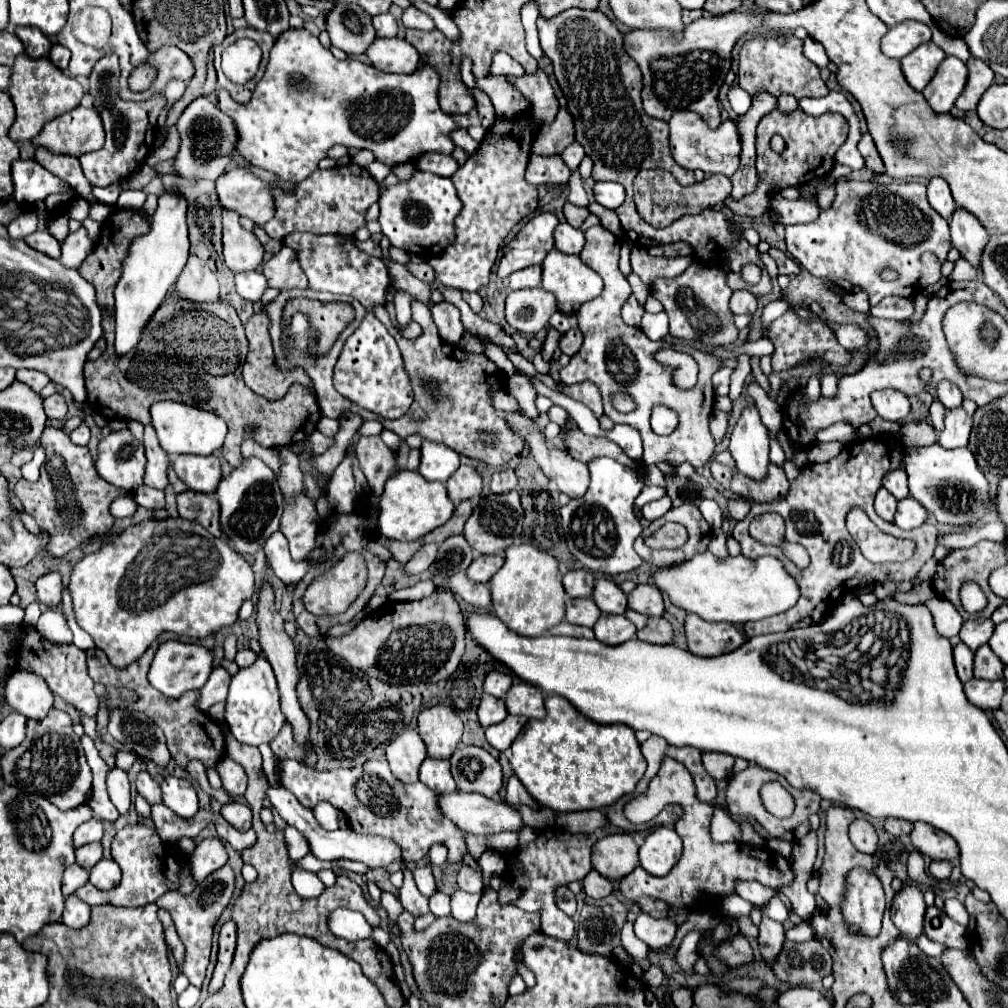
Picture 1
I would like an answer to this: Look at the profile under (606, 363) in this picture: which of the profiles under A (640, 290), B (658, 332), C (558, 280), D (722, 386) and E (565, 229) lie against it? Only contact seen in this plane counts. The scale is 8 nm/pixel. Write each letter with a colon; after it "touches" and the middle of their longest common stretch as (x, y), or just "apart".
A: touches (629, 285)
B: touches (649, 337)
C: touches (600, 278)
D: touches (712, 382)
E: touches (584, 243)

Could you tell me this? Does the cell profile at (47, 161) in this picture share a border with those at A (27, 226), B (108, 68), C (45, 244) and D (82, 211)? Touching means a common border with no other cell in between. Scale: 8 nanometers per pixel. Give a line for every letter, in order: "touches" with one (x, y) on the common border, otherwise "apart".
A: apart
B: touches (83, 173)
C: apart
D: touches (84, 199)

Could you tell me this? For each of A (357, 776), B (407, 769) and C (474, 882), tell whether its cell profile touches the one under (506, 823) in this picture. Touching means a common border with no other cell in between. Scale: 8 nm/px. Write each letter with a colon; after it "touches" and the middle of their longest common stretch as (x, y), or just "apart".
A: touches (447, 817)
B: apart
C: apart

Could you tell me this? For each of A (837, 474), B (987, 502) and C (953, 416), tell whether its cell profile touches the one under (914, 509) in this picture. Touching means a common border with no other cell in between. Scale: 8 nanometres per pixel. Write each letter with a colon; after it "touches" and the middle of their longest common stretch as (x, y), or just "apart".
A: touches (909, 529)
B: touches (920, 505)
C: apart

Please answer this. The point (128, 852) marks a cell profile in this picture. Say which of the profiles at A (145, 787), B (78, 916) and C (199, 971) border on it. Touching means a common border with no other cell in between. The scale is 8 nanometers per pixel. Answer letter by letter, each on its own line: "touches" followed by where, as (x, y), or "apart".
A: apart
B: touches (81, 900)
C: touches (164, 893)

